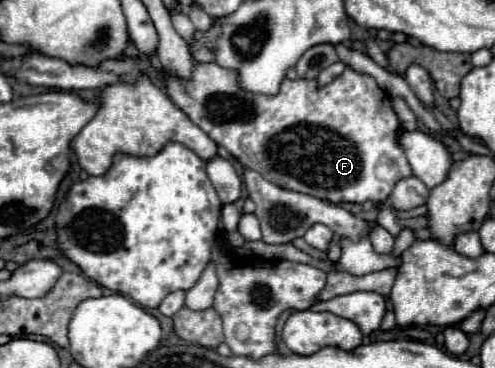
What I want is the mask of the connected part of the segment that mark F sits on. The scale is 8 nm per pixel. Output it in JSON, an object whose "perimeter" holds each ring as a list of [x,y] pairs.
{"perimeter":[[[197,63],[189,81],[177,77],[167,79],[167,95],[197,127],[201,127],[217,145],[223,145],[241,165],[289,191],[307,193],[331,203],[381,203],[393,189],[393,181],[383,181],[381,177],[397,177],[399,181],[413,175],[397,141],[401,121],[391,107],[389,95],[373,77],[357,73],[351,67],[323,87],[319,87],[315,79],[283,79],[279,93],[265,97],[241,89],[241,85],[237,85],[237,71],[221,69],[217,63]]]}

